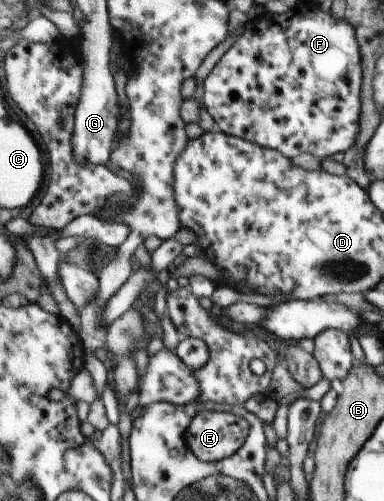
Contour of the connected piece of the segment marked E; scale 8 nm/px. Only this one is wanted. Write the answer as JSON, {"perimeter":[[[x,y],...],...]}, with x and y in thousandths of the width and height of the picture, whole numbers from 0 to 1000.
{"perimeter":[[[523,818],[487,860],[500,906],[534,922],[563,922],[612,904],[646,862],[638,834],[599,822]]]}

